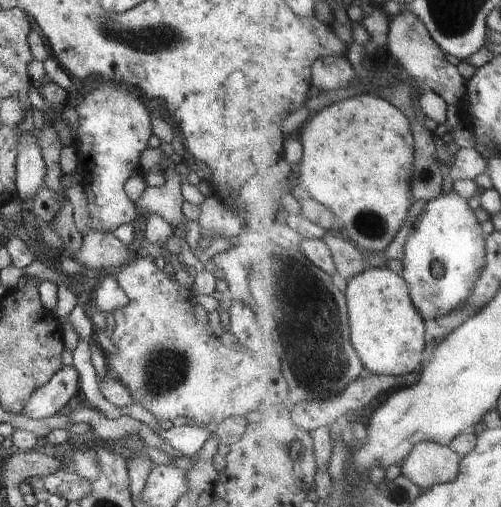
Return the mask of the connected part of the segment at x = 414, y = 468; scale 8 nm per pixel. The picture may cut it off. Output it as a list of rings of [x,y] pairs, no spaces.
[[[423,443],[417,445],[402,471],[428,491],[436,485],[457,481],[462,471],[462,458],[462,454],[453,451],[451,446]]]

